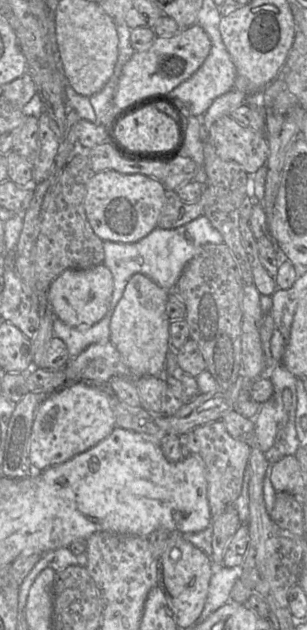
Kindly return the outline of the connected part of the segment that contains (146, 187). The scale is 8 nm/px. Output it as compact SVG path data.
M115 170L93 173L84 198L85 214L101 240L134 243L157 227L167 193L162 181L141 174L124 174Z

